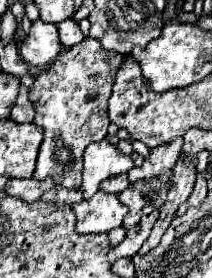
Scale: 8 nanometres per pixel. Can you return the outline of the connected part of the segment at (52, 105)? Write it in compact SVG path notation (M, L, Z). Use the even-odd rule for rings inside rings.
M86 37L76 47L70 47L68 51L60 53L38 75L38 79L34 81L34 85L30 89L30 99L32 99L32 105L36 109L34 123L44 129L44 141L42 141L42 147L38 153L34 179L52 177L54 185L58 185L58 187L80 189L80 185L82 185L82 153L90 143L102 141L106 137L106 131L110 125L110 121L108 121L108 99L112 95L116 73L118 73L120 65L124 63L124 59L126 59L124 55L114 53L114 51L106 51L100 47L100 43L96 39Z

